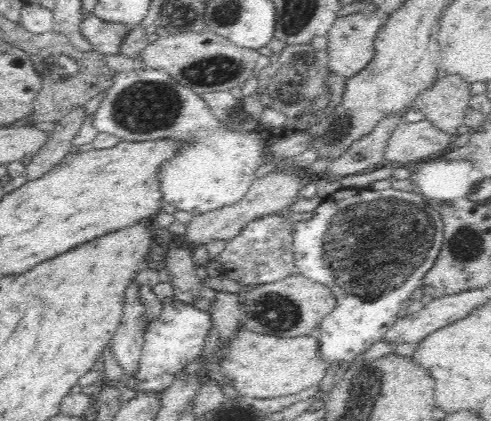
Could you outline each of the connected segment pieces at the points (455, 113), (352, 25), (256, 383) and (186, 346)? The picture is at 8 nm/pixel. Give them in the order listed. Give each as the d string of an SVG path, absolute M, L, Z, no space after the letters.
M449 74L438 79L430 88L424 89L414 100L412 108L421 110L424 118L434 127L448 133L450 136L458 135L458 128L464 125L464 114L471 106L470 83L462 76Z
M366 10L338 17L326 34L328 64L331 72L338 73L341 77L346 76L349 79L357 72L364 70L366 64L376 54L374 40L380 27L383 26L383 21L377 12L367 12Z
M239 329L225 352L221 372L231 380L231 386L240 396L250 398L276 398L298 394L310 386L318 385L330 366L320 356L320 340L312 336L278 338Z
M174 296L164 299L161 315L147 324L143 348L140 354L134 390L163 392L172 384L175 374L183 371L193 360L200 357L206 344L213 321L209 312L184 304Z

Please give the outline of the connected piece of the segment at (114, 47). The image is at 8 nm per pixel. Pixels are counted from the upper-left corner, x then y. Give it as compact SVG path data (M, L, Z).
M93 12L82 17L81 31L92 48L103 56L120 53L126 33L132 25L104 21Z

